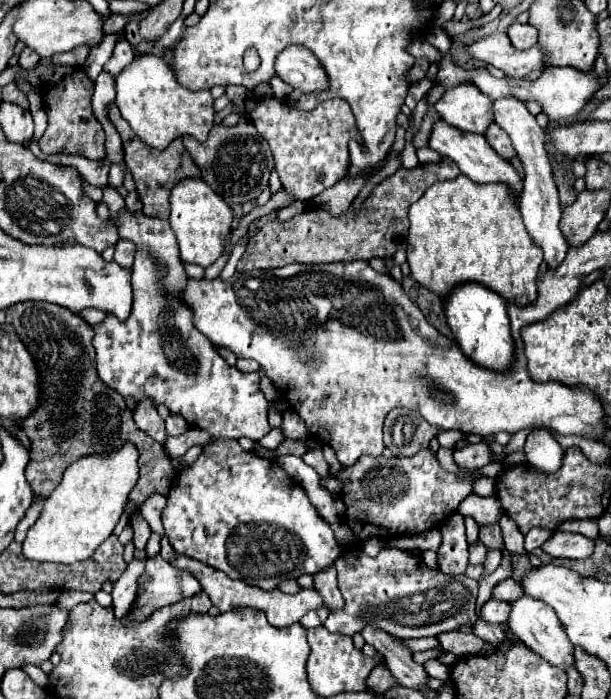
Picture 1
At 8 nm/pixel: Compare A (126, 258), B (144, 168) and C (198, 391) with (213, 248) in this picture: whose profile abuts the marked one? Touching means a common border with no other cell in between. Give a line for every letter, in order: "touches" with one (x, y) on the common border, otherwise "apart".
A: apart
B: touches (174, 187)
C: touches (175, 240)

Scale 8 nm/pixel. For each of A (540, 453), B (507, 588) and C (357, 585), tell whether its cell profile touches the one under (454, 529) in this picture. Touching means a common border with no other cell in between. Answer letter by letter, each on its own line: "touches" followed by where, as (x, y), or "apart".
A: apart
B: apart
C: touches (448, 574)

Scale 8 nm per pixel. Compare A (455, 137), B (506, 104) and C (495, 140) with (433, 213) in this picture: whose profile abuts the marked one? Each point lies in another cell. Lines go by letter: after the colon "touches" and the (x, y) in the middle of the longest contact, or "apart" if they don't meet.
A: touches (491, 182)
B: touches (528, 232)
C: apart

